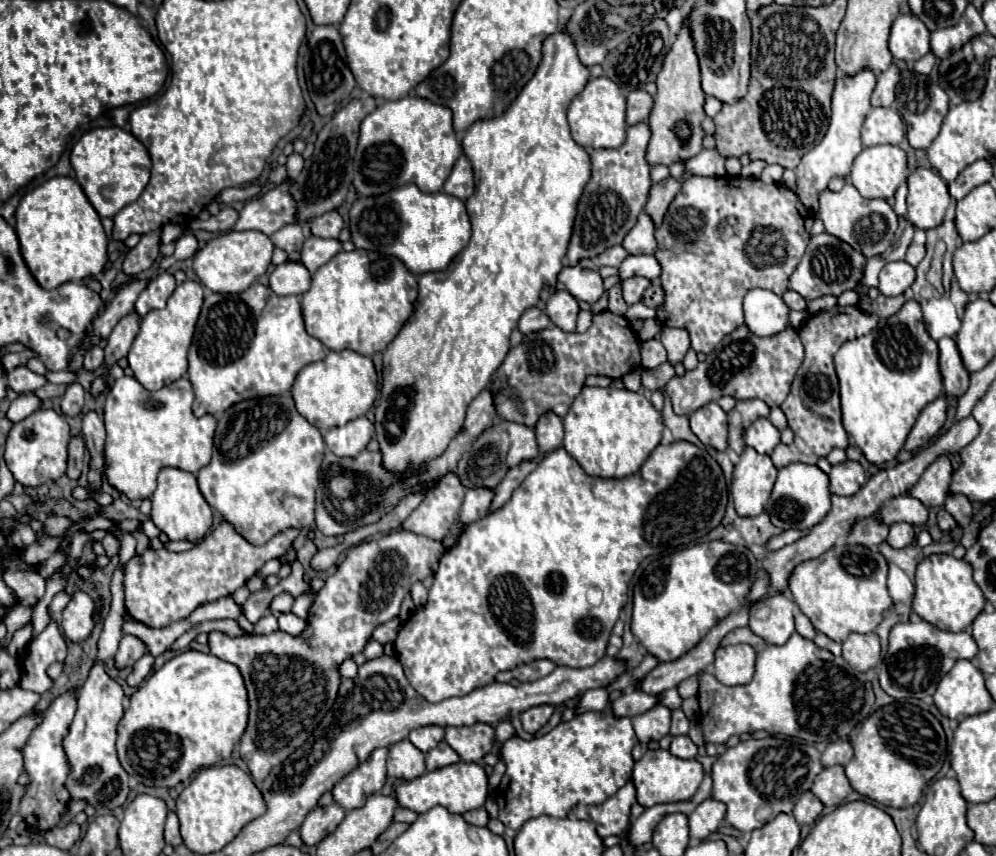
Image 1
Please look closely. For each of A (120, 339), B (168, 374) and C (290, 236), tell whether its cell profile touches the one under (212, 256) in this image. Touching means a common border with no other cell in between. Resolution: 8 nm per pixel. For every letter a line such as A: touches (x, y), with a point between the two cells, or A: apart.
A: apart
B: touches (202, 284)
C: touches (271, 241)

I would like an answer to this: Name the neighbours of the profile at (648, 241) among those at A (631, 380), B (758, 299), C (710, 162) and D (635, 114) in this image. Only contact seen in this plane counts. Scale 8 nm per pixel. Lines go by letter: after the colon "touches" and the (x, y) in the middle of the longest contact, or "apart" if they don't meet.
A: apart
B: apart
C: apart
D: apart

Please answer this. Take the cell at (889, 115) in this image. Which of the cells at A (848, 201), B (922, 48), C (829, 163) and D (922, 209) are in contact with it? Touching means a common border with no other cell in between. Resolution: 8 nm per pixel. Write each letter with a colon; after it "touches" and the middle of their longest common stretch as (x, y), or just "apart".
A: apart
B: apart
C: touches (861, 128)
D: apart

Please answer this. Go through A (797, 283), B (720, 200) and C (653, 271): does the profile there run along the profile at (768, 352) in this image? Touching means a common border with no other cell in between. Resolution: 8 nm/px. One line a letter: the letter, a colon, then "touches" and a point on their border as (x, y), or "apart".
A: apart
B: touches (725, 336)
C: apart

